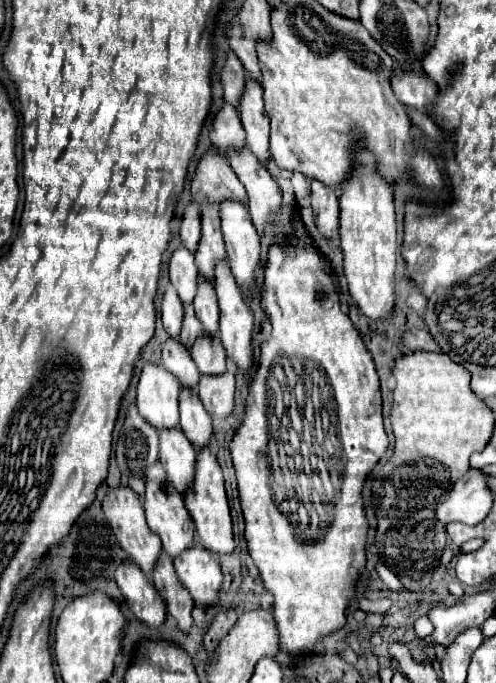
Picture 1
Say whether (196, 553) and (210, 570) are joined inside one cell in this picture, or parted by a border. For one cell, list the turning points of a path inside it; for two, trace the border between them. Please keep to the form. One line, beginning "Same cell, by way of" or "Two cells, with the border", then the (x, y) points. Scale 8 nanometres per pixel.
Same cell, by way of (203, 576)

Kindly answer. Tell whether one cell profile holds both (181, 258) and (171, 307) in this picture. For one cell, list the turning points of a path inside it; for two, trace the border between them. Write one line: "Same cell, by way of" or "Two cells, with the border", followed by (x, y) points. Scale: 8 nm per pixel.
Two cells, with the border (167, 283), (172, 284), (175, 287), (175, 290), (178, 292), (178, 295), (180, 296), (180, 299), (182, 300), (183, 304)

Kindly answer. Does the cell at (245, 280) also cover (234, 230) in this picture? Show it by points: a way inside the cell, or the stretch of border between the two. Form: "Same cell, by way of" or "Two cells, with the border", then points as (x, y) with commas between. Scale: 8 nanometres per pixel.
Same cell, by way of (241, 255)

